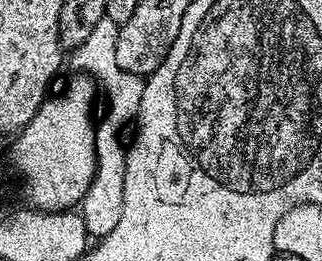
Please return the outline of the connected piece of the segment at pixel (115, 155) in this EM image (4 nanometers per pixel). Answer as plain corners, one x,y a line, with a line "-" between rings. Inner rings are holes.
103,16
101,22
97,22
96,28
89,33
89,38
85,38
85,42
81,42
81,46
77,46
70,53
74,71
90,76
102,91
103,88
107,91
107,113
104,114
103,121
95,124
95,177
81,201
85,230
91,238
107,236
109,230
113,230
113,226
117,226
121,218
127,166
123,127
127,123
130,125
138,117
144,86
144,81
140,77
129,74
121,70
121,66
117,66
118,37
119,25

